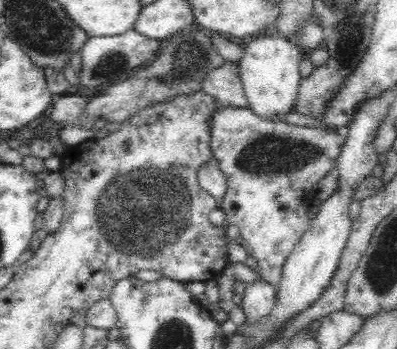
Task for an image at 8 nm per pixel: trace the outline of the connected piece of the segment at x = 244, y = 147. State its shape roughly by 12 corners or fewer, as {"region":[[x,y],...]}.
{"region":[[220,106],[219,204],[272,285],[346,133]]}

